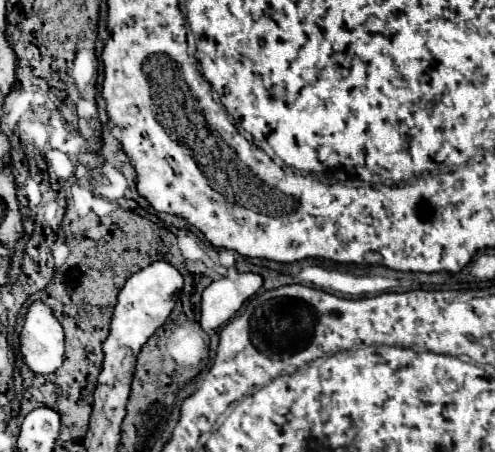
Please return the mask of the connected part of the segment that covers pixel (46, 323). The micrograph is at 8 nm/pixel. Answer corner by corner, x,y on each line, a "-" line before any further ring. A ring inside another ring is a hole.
44,303
30,305
20,339
20,355
34,373
53,373
62,365
64,331

